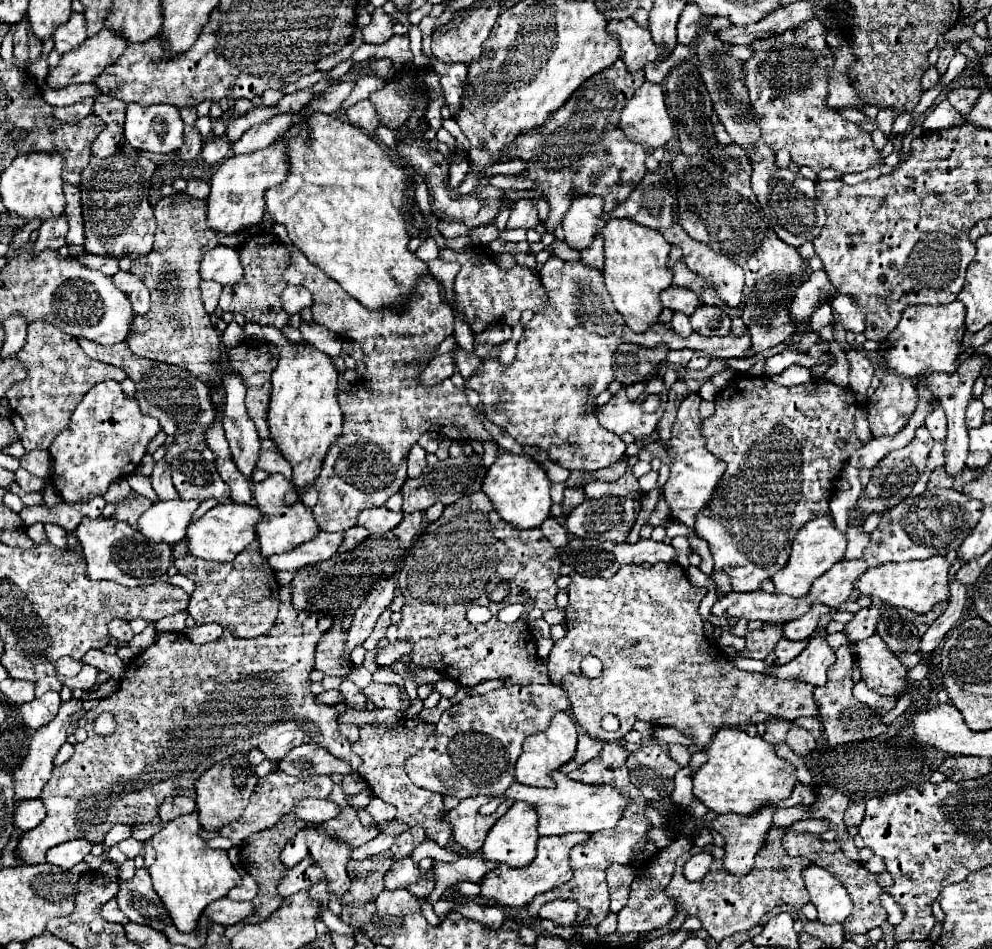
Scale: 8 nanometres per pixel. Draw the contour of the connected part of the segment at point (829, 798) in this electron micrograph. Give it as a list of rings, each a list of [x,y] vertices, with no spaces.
[[[829,785],[817,787],[817,801],[813,803],[811,817],[819,817],[819,819],[825,817],[825,819],[829,819],[831,829],[837,831],[835,841],[841,843],[845,853],[847,853],[847,847],[855,845],[851,841],[851,837],[847,835],[847,827],[843,823],[843,813],[845,813],[847,807],[849,807],[849,799],[841,791],[837,791],[837,789],[829,787]]]

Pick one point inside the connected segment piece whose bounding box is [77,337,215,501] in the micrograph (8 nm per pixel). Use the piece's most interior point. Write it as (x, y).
(183, 406)

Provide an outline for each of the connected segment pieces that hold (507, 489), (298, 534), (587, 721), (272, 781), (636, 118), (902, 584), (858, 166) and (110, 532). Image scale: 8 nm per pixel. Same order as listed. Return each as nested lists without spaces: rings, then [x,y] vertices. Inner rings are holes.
[[[501,453],[495,459],[495,463],[489,467],[481,491],[491,499],[501,519],[511,523],[513,527],[531,529],[531,527],[539,527],[549,517],[549,509],[551,509],[549,489],[551,489],[551,481],[547,473],[529,455]]]
[[[273,473],[269,475],[265,481],[255,485],[255,505],[261,511],[263,519],[257,525],[257,539],[259,539],[259,551],[263,555],[263,559],[269,559],[271,555],[279,555],[285,551],[291,551],[295,547],[299,547],[305,541],[311,541],[317,533],[319,533],[319,525],[313,519],[311,509],[305,509],[303,503],[295,503],[295,507],[287,507],[283,503],[283,495],[291,491],[291,483],[281,475],[281,473]]]
[[[671,561],[671,563],[655,563],[651,569],[643,569],[639,565],[623,565],[613,577],[609,579],[603,579],[603,577],[589,577],[589,575],[581,575],[577,571],[570,573],[571,585],[567,587],[569,591],[569,605],[567,605],[567,617],[565,617],[565,625],[567,625],[567,635],[565,639],[561,641],[555,641],[555,647],[549,655],[549,661],[547,661],[547,675],[553,683],[559,683],[561,687],[567,689],[569,693],[569,699],[571,699],[571,711],[573,711],[573,717],[575,721],[581,725],[581,729],[585,733],[589,733],[591,737],[595,739],[601,739],[601,741],[621,741],[625,737],[627,731],[631,731],[633,723],[635,721],[645,721],[649,725],[669,725],[669,727],[677,727],[681,729],[685,735],[693,737],[695,745],[699,749],[707,747],[711,737],[721,729],[721,727],[731,727],[731,725],[747,725],[749,723],[749,717],[757,711],[763,711],[763,713],[771,713],[771,715],[779,715],[779,717],[801,717],[801,715],[813,715],[813,717],[819,717],[819,705],[815,703],[815,697],[813,697],[813,689],[811,685],[803,685],[803,683],[795,683],[795,681],[783,681],[783,679],[775,679],[775,677],[767,677],[767,675],[761,675],[761,673],[747,673],[747,671],[739,671],[735,669],[733,665],[725,658],[721,652],[711,652],[716,650],[715,644],[706,637],[703,627],[703,621],[697,609],[699,609],[699,603],[701,599],[705,597],[705,589],[699,589],[699,587],[693,587],[689,583],[689,579],[685,577],[685,569],[677,563],[677,561]],[[587,655],[595,655],[601,659],[603,663],[603,673],[601,677],[597,679],[589,679],[581,673],[579,669],[579,663],[587,657]],[[605,715],[617,715],[619,721],[621,721],[621,727],[615,731],[615,733],[609,733],[601,727],[601,719]]]
[[[273,769],[269,775],[261,777],[247,807],[245,807],[245,813],[243,817],[239,817],[239,821],[235,823],[229,823],[227,827],[223,827],[219,833],[223,837],[227,837],[229,841],[233,841],[233,845],[239,845],[247,835],[255,833],[255,831],[263,831],[267,827],[273,827],[283,815],[287,815],[301,799],[305,797],[317,797],[317,799],[325,799],[329,797],[333,789],[333,781],[325,775],[319,775],[319,777],[311,777],[311,779],[299,779],[299,777],[293,777],[293,775],[287,775],[285,771],[279,771],[279,769]]]
[[[649,81],[643,83],[631,101],[627,101],[619,127],[633,143],[649,149],[663,147],[673,137],[673,123],[667,115],[663,87]]]
[[[929,557],[923,561],[905,561],[905,563],[885,563],[883,567],[873,567],[871,571],[863,573],[857,581],[857,591],[867,597],[879,597],[885,603],[891,603],[895,607],[907,607],[919,615],[925,615],[931,611],[935,603],[949,599],[949,571],[951,563],[941,557]]]
[[[809,19],[801,23],[797,29],[785,31],[783,35],[775,35],[771,39],[757,39],[751,47],[755,49],[753,57],[745,61],[743,71],[747,75],[747,87],[751,95],[751,105],[757,113],[757,123],[761,127],[761,135],[765,143],[773,149],[789,149],[791,159],[797,165],[807,165],[815,173],[821,169],[833,167],[839,173],[861,173],[869,167],[879,165],[879,151],[871,141],[869,133],[857,129],[855,123],[847,123],[835,109],[825,107],[827,97],[827,73],[833,69],[833,51],[825,41],[825,25],[819,19]]]
[[[83,519],[81,525],[75,531],[77,539],[83,545],[85,561],[87,561],[87,573],[91,579],[109,579],[119,585],[127,587],[139,587],[139,585],[151,585],[159,581],[161,575],[169,571],[171,557],[173,557],[173,545],[169,543],[153,543],[143,533],[133,529],[129,523],[113,521],[113,519]]]

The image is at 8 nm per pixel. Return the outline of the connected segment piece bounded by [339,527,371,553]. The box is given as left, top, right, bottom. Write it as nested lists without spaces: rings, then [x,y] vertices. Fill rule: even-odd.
[[[351,527],[345,531],[345,541],[343,541],[343,547],[339,547],[339,553],[347,553],[347,551],[353,551],[359,543],[363,543],[371,533],[363,527]]]

